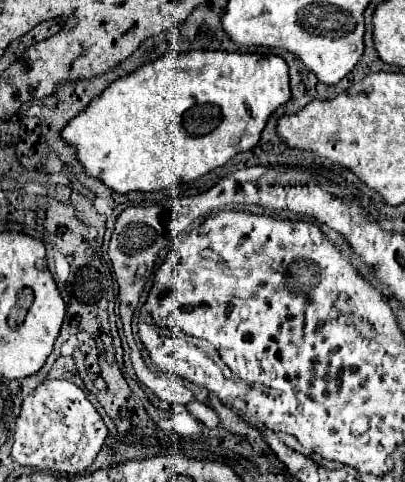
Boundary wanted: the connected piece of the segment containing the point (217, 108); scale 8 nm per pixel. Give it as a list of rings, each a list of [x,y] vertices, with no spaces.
[[[172,51],[108,85],[98,99],[94,99],[62,129],[62,139],[76,147],[76,155],[86,173],[100,179],[116,193],[158,191],[178,179],[194,181],[224,165],[236,153],[252,149],[272,111],[288,103],[288,99],[290,73],[286,61],[278,55]]]

